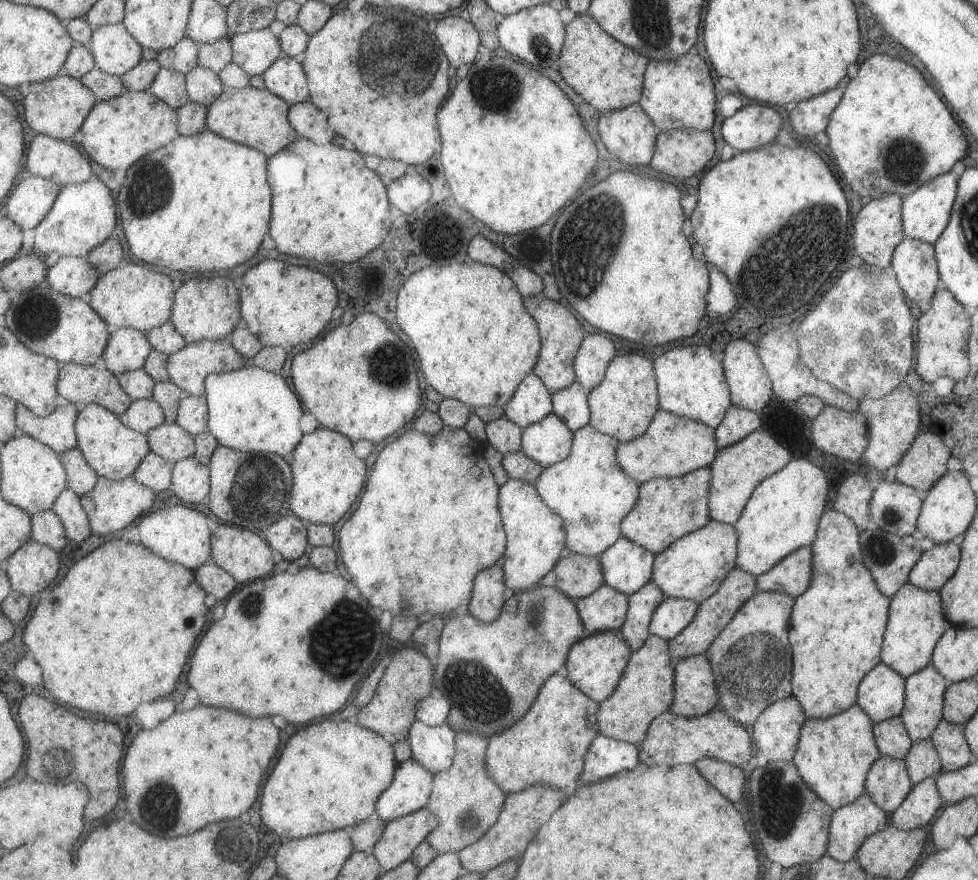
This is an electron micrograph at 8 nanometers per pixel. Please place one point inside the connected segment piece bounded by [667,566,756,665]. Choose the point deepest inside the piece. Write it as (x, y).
(714, 613)

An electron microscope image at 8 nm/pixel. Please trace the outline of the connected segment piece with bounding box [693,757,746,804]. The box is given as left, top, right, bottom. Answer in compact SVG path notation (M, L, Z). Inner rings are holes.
M709 757L696 760L693 766L701 773L704 780L717 792L721 792L729 802L737 804L741 798L746 798L746 792L743 791L746 780L741 767Z

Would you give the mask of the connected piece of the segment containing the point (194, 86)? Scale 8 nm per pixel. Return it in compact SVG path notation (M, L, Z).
M197 65L186 74L190 100L210 107L225 92L225 85L219 73Z

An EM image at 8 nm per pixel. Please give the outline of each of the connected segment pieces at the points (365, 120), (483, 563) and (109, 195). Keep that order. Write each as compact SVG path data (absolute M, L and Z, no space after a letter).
M345 8L337 11L329 22L317 34L311 37L307 50L301 61L306 75L310 82L310 100L315 106L319 106L319 110L327 110L329 116L329 124L333 126L333 130L337 134L341 134L345 139L355 142L359 152L365 154L377 154L382 159L406 162L413 170L437 154L442 146L442 136L440 134L440 126L437 122L437 114L442 110L449 92L452 92L449 86L449 59L445 56L442 44L439 44L438 36L435 34L435 26L431 26L431 22L427 22L427 18L419 18L419 13L407 14L406 9L403 12L397 12L401 9L387 9L387 12L381 10L371 10L371 8L361 8L359 11L351 12Z
M445 425L441 433L433 436L413 428L390 442L383 449L378 461L375 463L375 468L368 478L366 489L356 511L350 519L346 520L339 536L340 552L345 567L359 590L363 590L363 594L373 606L391 610L391 614L427 614L427 612L431 612L433 616L453 613L453 610L457 610L457 608L467 609L474 597L478 574L482 570L502 562L504 554L507 552L508 534L504 527L500 509L499 495L501 486L498 479L495 478L490 462L486 457L486 447L487 443L473 438L467 432L467 429L451 428Z
M95 178L89 182L64 186L51 212L35 228L35 254L51 260L56 257L87 258L94 248L114 236L117 220L117 201L113 200L113 192L105 182Z

